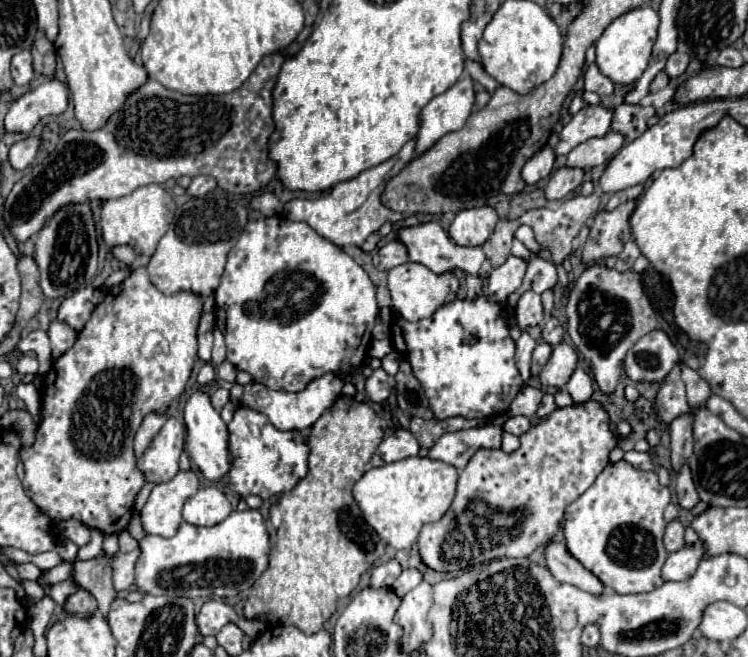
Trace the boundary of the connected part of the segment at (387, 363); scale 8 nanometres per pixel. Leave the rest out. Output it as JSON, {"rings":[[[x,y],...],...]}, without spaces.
{"rings":[[[396,351],[388,353],[388,355],[382,359],[382,369],[384,369],[388,375],[396,375],[396,371],[398,371],[398,353],[396,353]]]}

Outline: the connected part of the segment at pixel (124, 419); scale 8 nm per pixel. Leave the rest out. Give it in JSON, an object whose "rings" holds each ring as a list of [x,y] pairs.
{"rings":[[[144,267],[134,269],[126,281],[112,287],[104,301],[96,305],[86,327],[78,333],[72,349],[60,355],[40,383],[40,423],[32,447],[20,447],[24,465],[24,491],[40,511],[56,525],[78,519],[104,535],[122,533],[132,517],[132,505],[146,483],[136,467],[132,449],[134,433],[148,413],[164,413],[176,401],[190,377],[196,361],[196,329],[202,315],[202,299],[194,293],[160,293],[148,279]]]}

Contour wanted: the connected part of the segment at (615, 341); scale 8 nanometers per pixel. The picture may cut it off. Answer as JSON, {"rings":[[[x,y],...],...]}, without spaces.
{"rings":[[[604,263],[588,265],[572,283],[566,303],[566,317],[568,335],[572,337],[578,351],[588,357],[594,379],[600,385],[602,393],[614,391],[622,371],[624,355],[640,337],[644,337],[648,331],[654,331],[658,323],[656,311],[644,293],[640,275],[632,269],[610,269]]]}

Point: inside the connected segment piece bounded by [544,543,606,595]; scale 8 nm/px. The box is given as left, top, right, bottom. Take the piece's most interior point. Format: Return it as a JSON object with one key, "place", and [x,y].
{"place":[562,565]}

